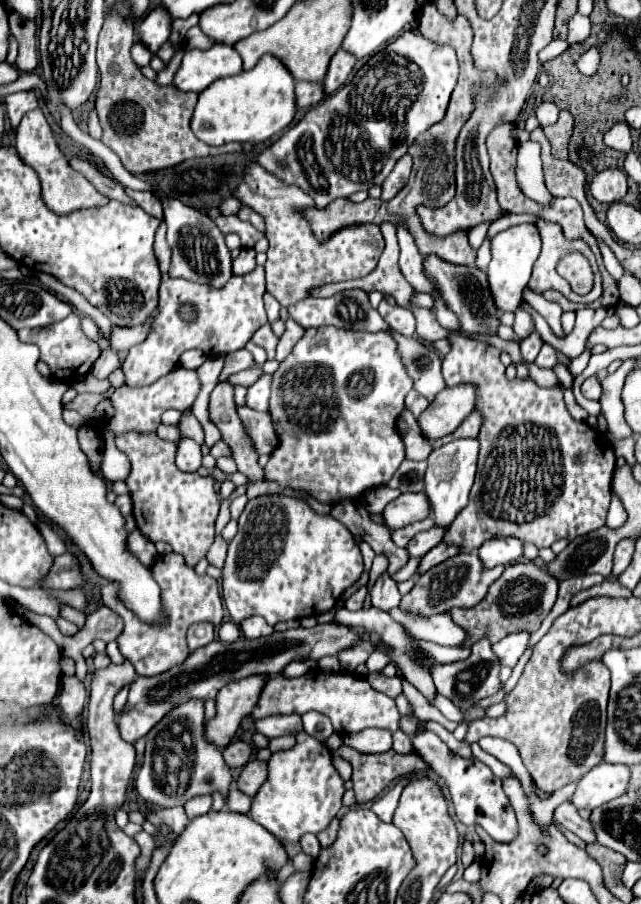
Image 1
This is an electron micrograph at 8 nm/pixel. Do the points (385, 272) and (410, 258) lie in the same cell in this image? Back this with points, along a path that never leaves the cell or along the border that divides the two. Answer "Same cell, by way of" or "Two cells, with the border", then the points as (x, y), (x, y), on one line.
Two cells, with the border (396, 225), (396, 235), (400, 248), (398, 263), (403, 276), (414, 288), (414, 291)

